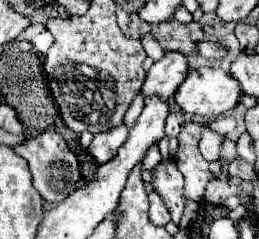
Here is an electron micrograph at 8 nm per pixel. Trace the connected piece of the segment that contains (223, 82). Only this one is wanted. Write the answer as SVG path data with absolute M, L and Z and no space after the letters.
M197 68L197 70L189 70L183 84L175 90L175 102L189 116L211 118L211 116L219 116L219 114L231 110L239 102L239 94L241 94L241 88L231 74L227 74L219 68Z

